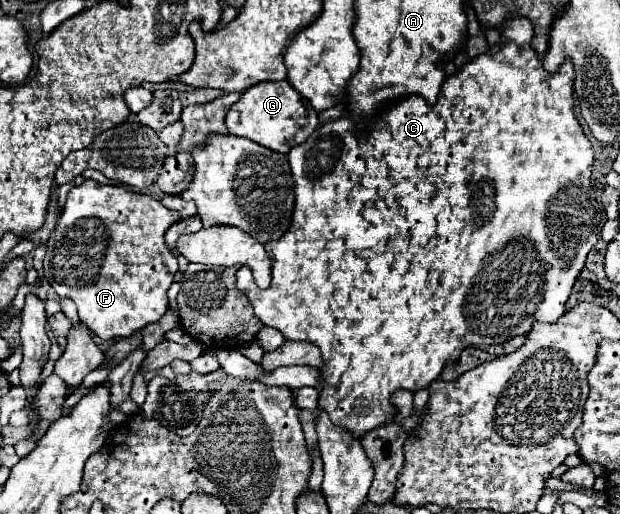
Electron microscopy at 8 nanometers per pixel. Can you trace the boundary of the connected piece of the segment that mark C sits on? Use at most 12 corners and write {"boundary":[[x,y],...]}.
{"boundary":[[525,17],[293,151],[237,271],[355,439],[565,313],[601,227]]}

